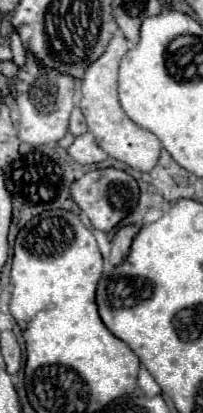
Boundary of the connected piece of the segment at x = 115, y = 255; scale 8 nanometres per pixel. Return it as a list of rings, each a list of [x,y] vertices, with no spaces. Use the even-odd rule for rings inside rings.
[[[128,224],[128,226],[118,228],[118,232],[114,234],[114,240],[112,240],[112,252],[110,252],[110,264],[112,264],[112,266],[120,264],[120,262],[128,256],[128,248],[130,248],[132,238],[136,236],[138,230],[140,230],[138,224]]]

